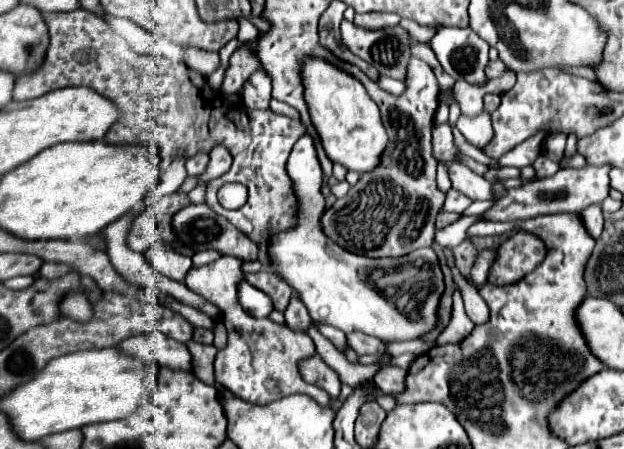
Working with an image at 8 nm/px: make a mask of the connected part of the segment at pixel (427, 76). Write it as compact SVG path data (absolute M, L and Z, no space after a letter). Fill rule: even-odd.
M412 57L408 64L406 92L394 96L372 82L358 66L346 68L368 90L370 98L378 104L386 132L388 146L380 156L380 164L362 174L344 200L336 200L322 216L324 232L340 246L370 258L404 256L416 248L430 246L434 240L434 220L444 204L444 194L436 186L436 160L432 158L432 122L436 112L438 82L426 62ZM412 222L412 232L406 228Z

